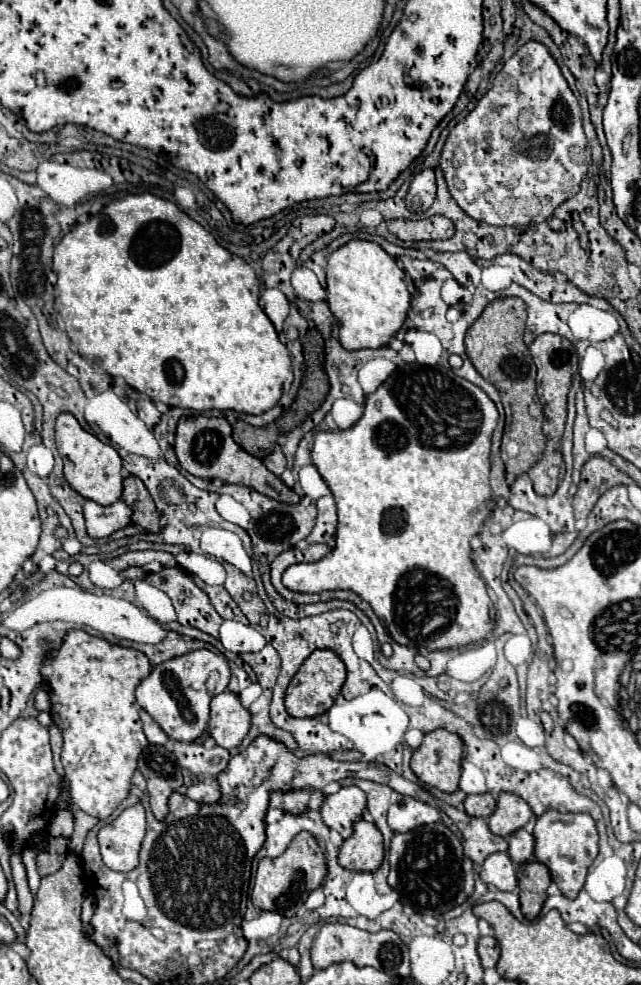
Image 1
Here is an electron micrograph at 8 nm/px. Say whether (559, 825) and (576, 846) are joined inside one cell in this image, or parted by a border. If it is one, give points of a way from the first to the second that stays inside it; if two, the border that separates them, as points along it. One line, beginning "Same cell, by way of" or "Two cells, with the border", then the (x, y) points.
Same cell, by way of (567, 836)

